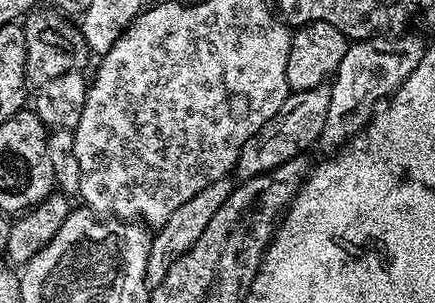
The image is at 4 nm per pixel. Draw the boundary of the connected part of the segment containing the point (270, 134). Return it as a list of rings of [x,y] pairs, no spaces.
[[[320,85],[304,91],[291,91],[275,116],[256,135],[249,137],[249,141],[245,141],[239,150],[237,172],[239,171],[240,180],[258,179],[260,175],[277,170],[282,163],[300,158],[306,147],[318,144],[325,129],[325,113],[329,113],[331,90],[330,86]]]

